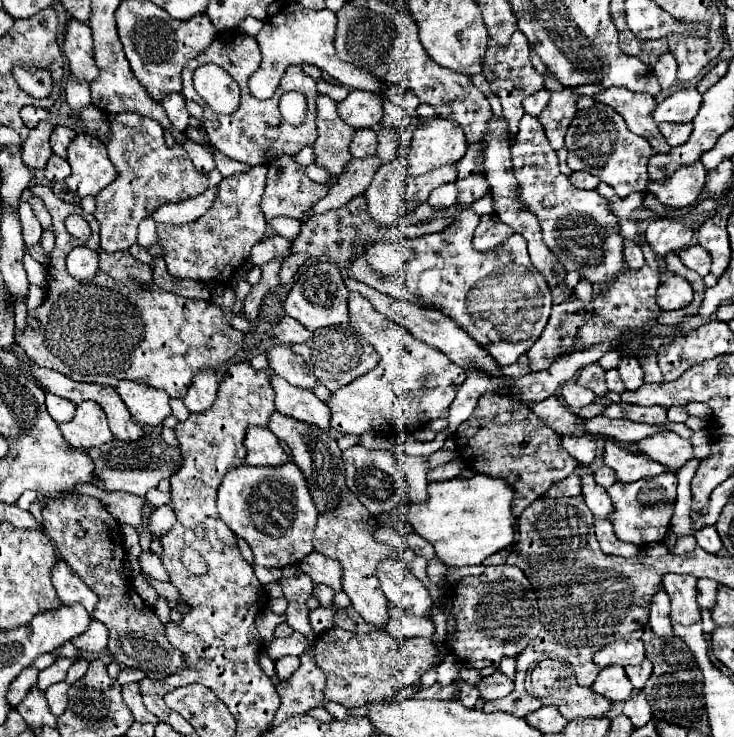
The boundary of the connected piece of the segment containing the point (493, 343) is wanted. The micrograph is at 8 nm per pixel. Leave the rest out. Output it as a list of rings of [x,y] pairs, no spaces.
[[[463,208],[453,224],[449,224],[445,230],[435,232],[435,234],[423,234],[417,238],[407,238],[407,240],[395,240],[395,242],[375,242],[363,250],[363,258],[367,264],[379,272],[381,276],[397,276],[405,282],[409,292],[413,292],[425,306],[431,306],[449,318],[453,318],[479,346],[483,346],[499,366],[513,364],[521,354],[525,354],[533,340],[505,340],[489,320],[473,320],[469,312],[465,312],[465,296],[469,296],[469,288],[481,280],[481,276],[489,276],[493,268],[501,268],[501,260],[509,260],[509,264],[521,264],[521,268],[529,268],[533,272],[533,280],[537,280],[537,288],[541,288],[541,300],[545,300],[545,308],[551,308],[551,292],[549,286],[545,284],[545,278],[533,268],[529,254],[527,254],[527,244],[521,234],[513,234],[507,240],[507,248],[499,248],[497,252],[481,254],[471,246],[471,234],[475,226],[479,224],[479,216],[471,208]]]

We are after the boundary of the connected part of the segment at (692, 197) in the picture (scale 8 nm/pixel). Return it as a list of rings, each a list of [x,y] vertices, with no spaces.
[[[697,160],[695,164],[677,168],[661,182],[649,180],[647,190],[653,192],[663,204],[683,208],[693,204],[701,196],[705,188],[705,172],[705,166],[701,164],[701,160]]]

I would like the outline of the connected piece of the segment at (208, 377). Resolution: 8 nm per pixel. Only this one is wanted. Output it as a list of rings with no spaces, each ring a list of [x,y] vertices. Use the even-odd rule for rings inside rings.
[[[199,372],[193,378],[193,384],[189,386],[187,396],[183,398],[189,412],[209,410],[217,398],[217,388],[219,388],[219,382],[217,382],[215,372]]]

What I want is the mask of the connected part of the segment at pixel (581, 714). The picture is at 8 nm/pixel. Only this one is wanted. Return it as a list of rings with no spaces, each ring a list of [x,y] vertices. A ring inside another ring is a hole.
[[[543,660],[533,670],[528,670],[525,678],[525,688],[529,689],[531,696],[537,696],[543,704],[553,704],[567,720],[575,718],[599,718],[607,716],[611,710],[611,700],[601,694],[595,694],[591,688],[581,688],[573,680],[565,678],[563,668],[557,660]]]

